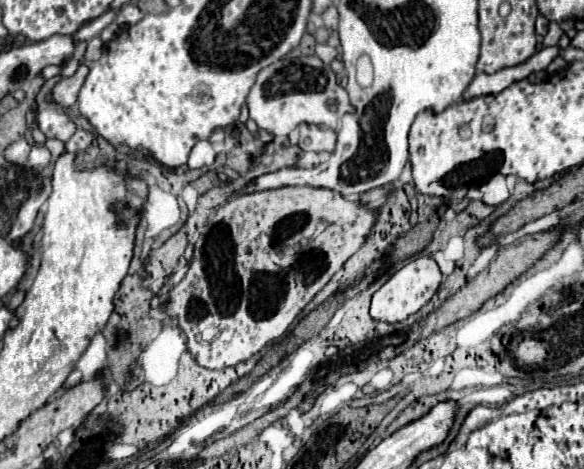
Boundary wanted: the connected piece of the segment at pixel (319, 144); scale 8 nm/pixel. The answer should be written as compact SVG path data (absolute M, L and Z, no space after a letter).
M301 124L299 132L299 148L303 152L333 152L337 142L335 130L321 128L315 124Z

